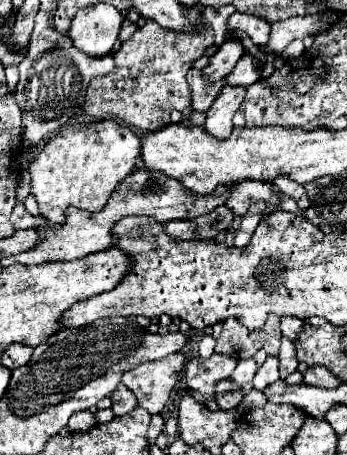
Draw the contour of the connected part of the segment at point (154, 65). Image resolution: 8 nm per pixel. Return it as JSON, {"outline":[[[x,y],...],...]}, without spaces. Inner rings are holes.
{"outline":[[[147,21],[143,27],[139,27],[131,39],[121,43],[121,49],[113,53],[115,59],[115,73],[97,79],[95,83],[89,85],[83,109],[93,115],[95,119],[105,119],[105,117],[119,117],[127,125],[133,125],[143,131],[159,131],[169,125],[169,115],[173,109],[183,111],[189,107],[189,85],[185,83],[185,75],[191,69],[191,63],[199,59],[207,47],[213,45],[213,31],[207,25],[201,35],[185,35],[181,31],[169,31],[157,25],[155,21]]]}

